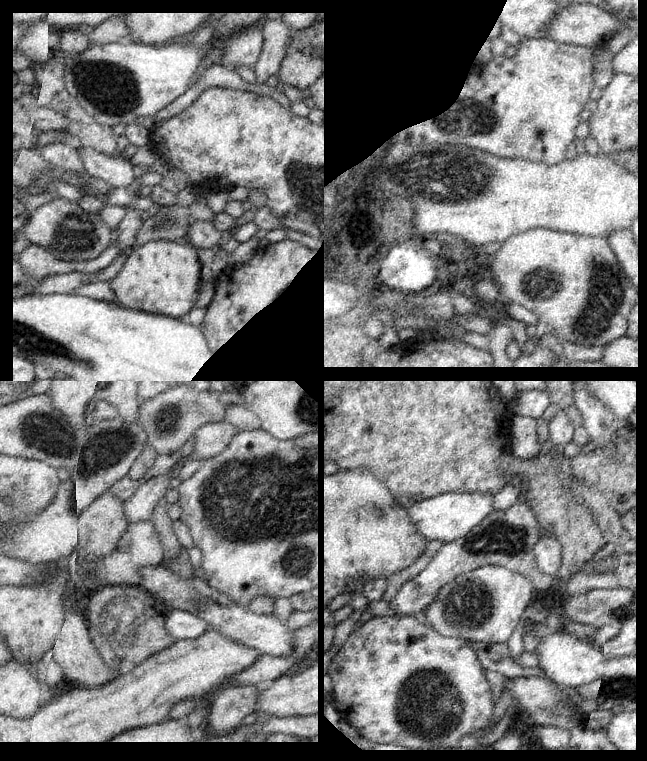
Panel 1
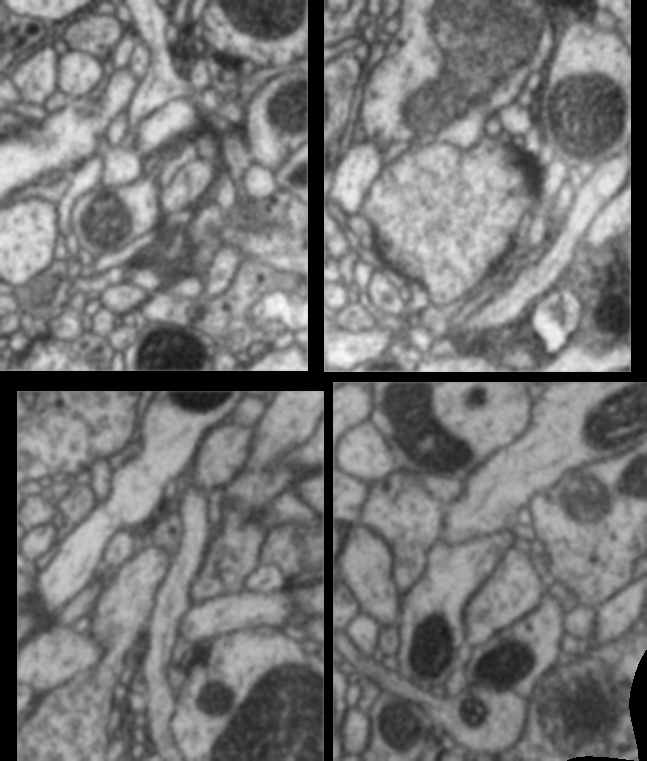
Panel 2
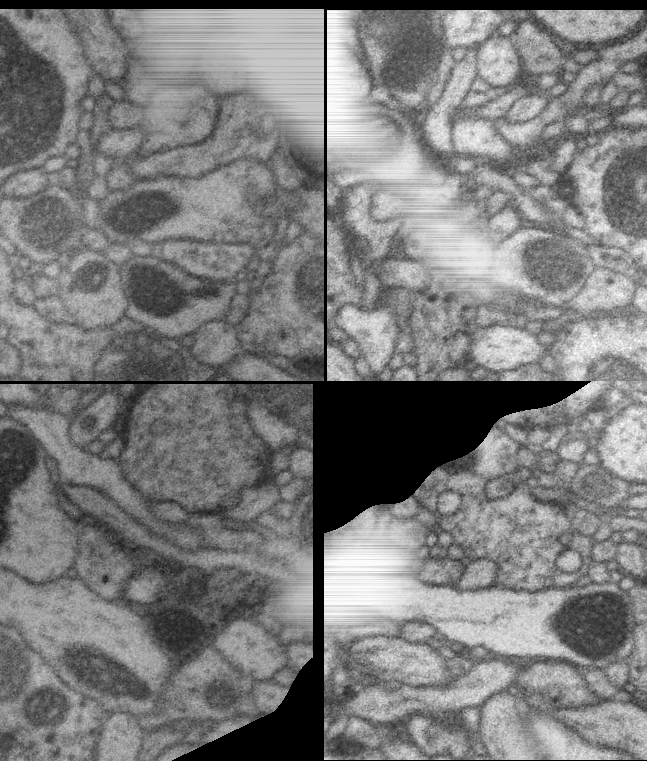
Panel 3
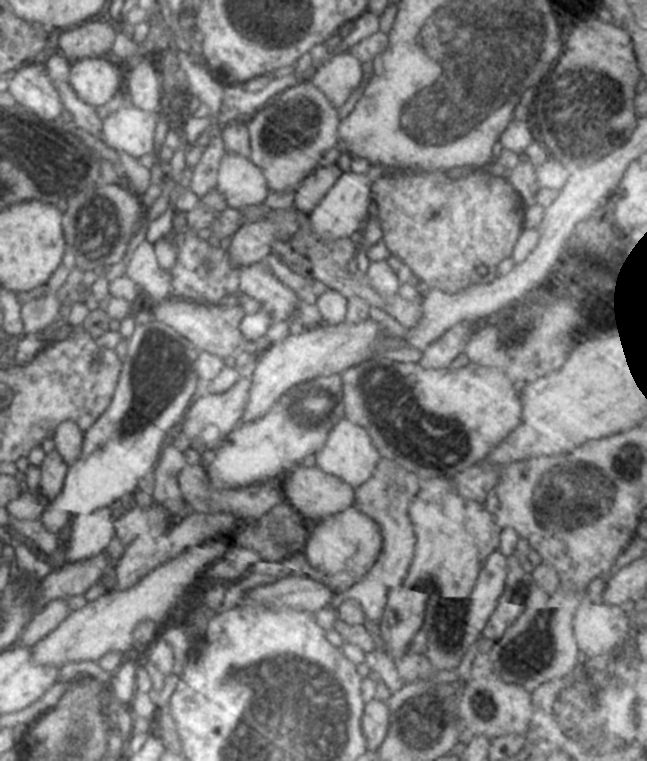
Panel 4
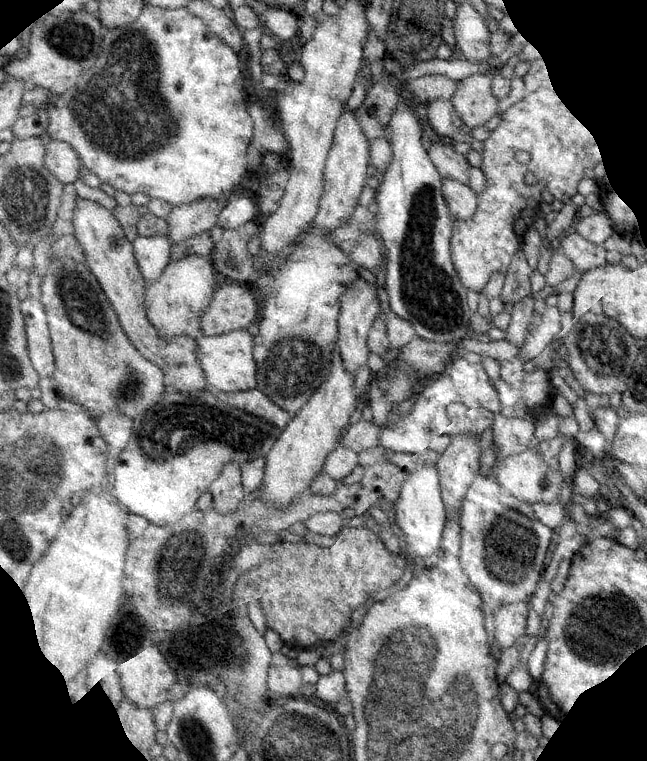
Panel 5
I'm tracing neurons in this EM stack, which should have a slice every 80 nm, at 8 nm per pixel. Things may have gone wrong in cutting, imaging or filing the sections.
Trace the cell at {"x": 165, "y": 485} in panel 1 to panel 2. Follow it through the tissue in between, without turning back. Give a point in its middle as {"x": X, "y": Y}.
{"x": 364, "y": 631}

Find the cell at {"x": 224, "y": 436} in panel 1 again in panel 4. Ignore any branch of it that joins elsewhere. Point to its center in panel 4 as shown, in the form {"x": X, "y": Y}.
{"x": 375, "y": 721}

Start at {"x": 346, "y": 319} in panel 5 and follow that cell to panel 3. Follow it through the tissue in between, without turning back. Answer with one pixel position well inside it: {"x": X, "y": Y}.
{"x": 547, "y": 686}

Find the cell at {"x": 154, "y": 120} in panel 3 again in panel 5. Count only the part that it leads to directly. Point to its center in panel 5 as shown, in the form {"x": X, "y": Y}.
{"x": 174, "y": 301}

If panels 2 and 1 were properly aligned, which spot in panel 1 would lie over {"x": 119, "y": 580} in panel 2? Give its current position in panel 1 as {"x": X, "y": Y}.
{"x": 289, "y": 717}

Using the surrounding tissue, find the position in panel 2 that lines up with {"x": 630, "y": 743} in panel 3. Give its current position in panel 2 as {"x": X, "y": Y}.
{"x": 317, "y": 399}

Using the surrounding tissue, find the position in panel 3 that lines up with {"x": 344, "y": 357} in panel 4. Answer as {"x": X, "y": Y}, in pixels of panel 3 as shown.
{"x": 24, "y": 406}

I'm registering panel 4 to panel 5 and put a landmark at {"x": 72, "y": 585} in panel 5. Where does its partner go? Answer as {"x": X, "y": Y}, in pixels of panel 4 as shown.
{"x": 616, "y": 383}

